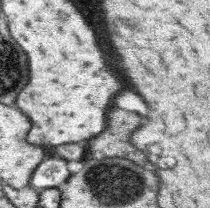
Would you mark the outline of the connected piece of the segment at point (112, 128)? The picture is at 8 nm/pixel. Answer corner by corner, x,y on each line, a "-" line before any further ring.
111,108
107,112
105,132
89,142
89,150
101,152
105,158
119,156
119,158
129,158
135,164
147,164
145,154
129,142
131,132
141,124
143,124
143,118
139,114

